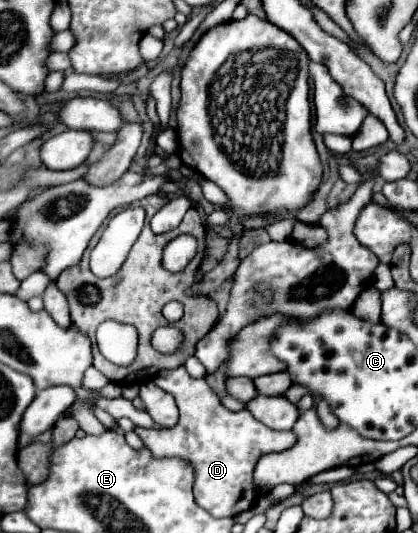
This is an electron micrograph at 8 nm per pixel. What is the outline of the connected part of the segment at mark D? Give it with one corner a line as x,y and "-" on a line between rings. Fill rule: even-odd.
186,367
172,371
160,371
156,375
158,387
172,393
178,399
180,421
176,427
166,431
152,431
134,427
134,433
142,437
144,445
156,459
182,457
194,467
194,499
214,517
234,517
238,513
238,501
244,493
244,511
256,501
256,489
252,485
252,471
256,461
264,453
278,453
294,447
294,431
274,431
264,423
256,421
250,411
228,411
220,397
208,387
204,379
192,379

